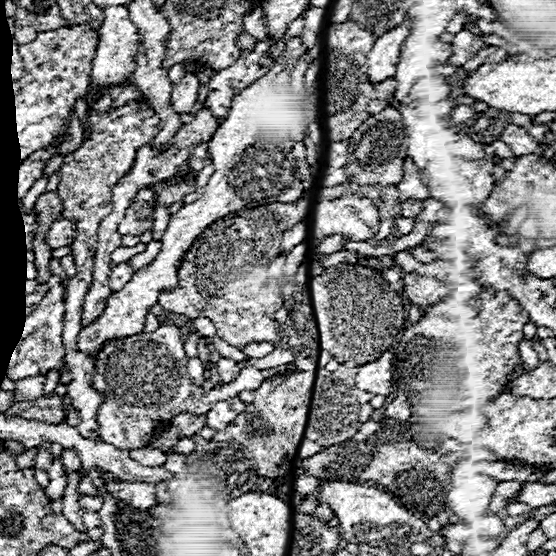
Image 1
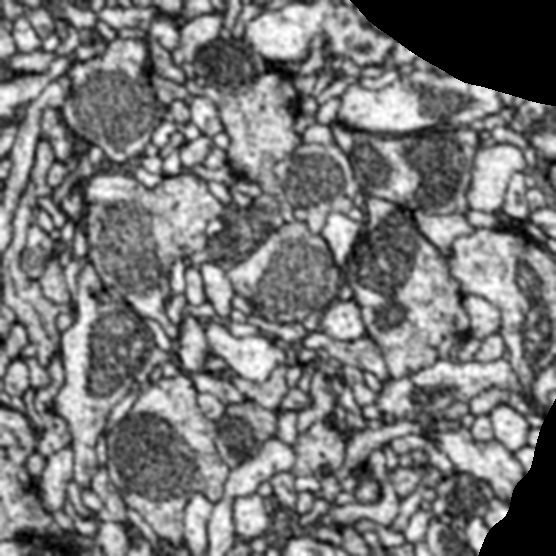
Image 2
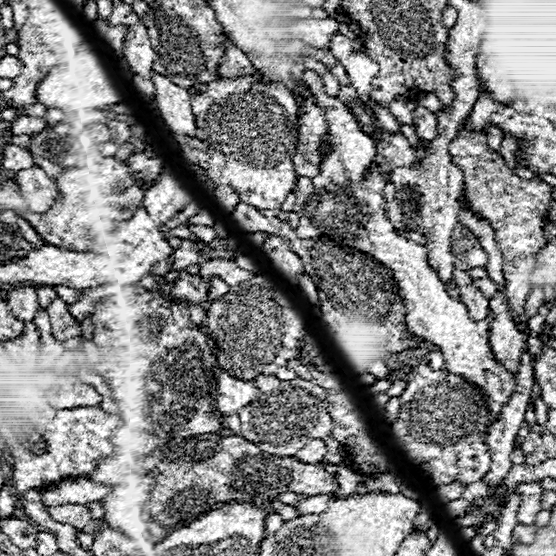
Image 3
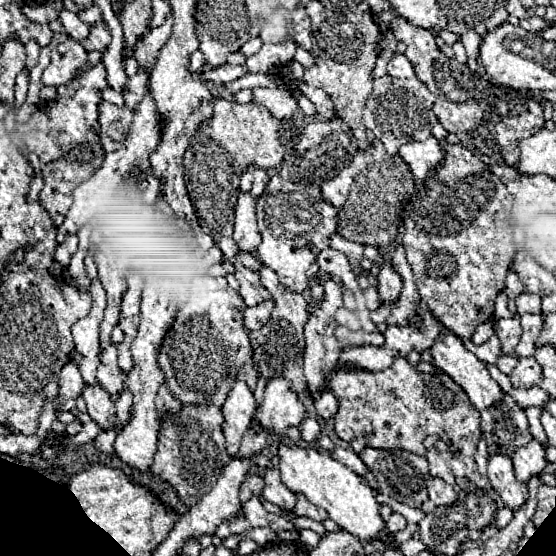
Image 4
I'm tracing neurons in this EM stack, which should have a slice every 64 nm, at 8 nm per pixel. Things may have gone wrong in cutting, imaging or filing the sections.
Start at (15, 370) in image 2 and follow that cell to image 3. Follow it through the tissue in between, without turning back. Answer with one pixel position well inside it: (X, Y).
(427, 122)

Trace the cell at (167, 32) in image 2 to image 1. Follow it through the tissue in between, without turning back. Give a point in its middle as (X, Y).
(153, 458)

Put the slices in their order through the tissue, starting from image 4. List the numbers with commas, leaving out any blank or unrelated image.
4, 3, 1, 2

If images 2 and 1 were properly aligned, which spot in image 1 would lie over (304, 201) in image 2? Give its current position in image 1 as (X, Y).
(329, 379)

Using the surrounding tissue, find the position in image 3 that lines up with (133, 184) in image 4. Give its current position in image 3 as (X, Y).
(414, 220)

